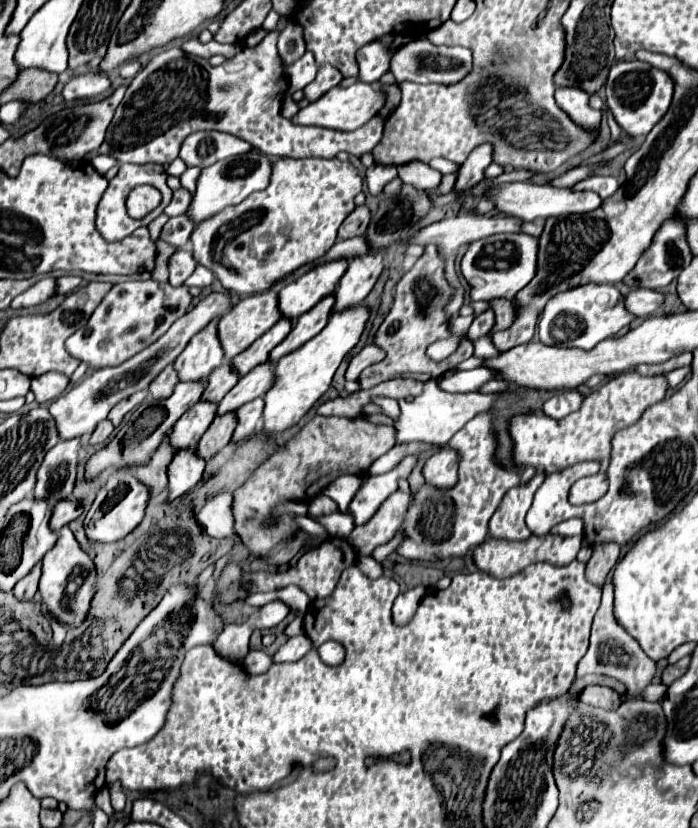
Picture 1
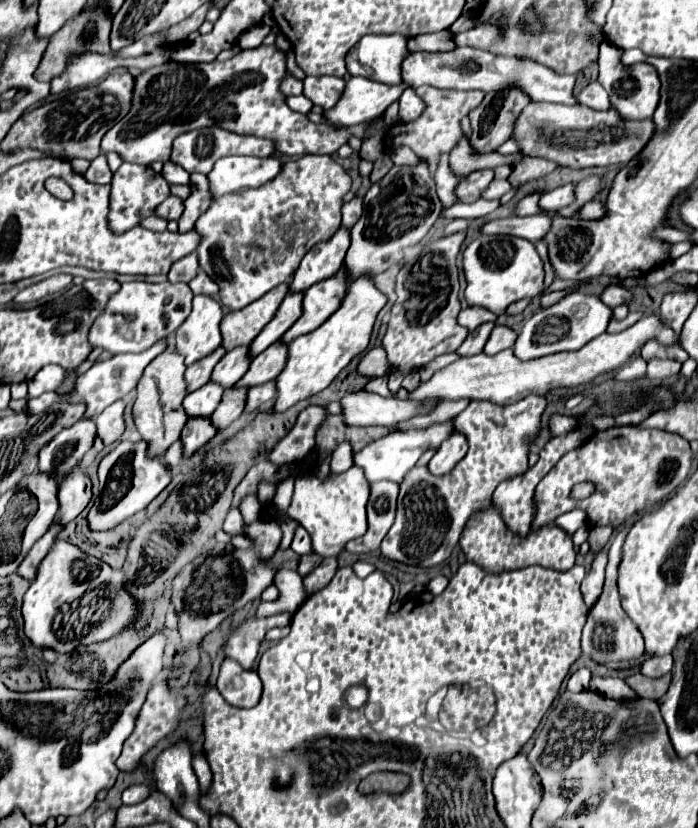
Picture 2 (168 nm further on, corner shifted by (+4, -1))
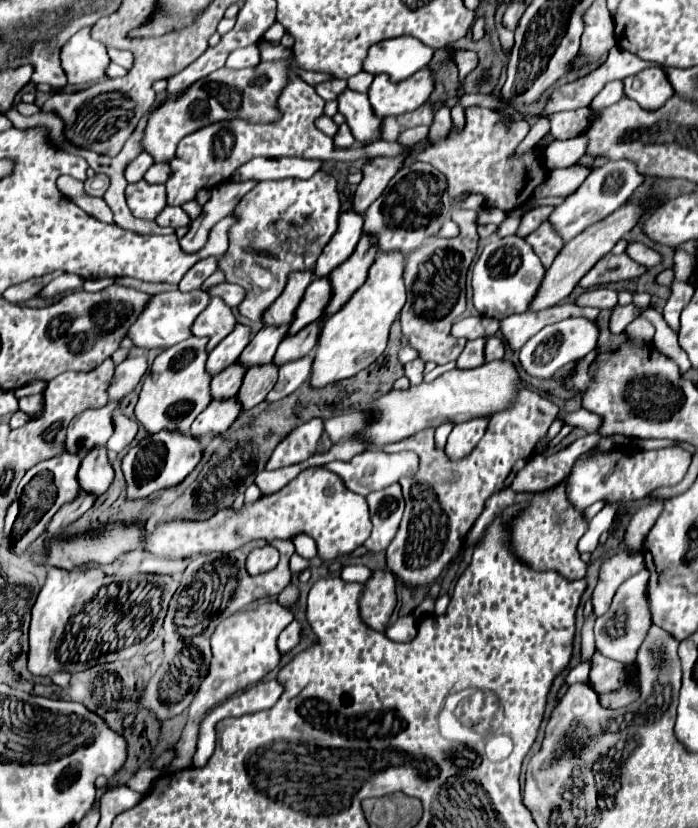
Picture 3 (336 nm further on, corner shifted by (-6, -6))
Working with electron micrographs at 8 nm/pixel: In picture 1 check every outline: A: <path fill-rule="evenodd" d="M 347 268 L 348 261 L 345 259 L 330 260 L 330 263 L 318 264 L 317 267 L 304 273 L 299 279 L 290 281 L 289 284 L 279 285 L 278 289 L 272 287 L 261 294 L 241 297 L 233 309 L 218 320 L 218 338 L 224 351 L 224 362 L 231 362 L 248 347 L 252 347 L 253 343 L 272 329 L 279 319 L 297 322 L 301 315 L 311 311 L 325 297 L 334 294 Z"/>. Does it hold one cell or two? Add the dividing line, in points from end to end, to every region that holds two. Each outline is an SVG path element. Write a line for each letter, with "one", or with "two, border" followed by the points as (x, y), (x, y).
A: two, border (278, 289), (277, 305), (282, 317)

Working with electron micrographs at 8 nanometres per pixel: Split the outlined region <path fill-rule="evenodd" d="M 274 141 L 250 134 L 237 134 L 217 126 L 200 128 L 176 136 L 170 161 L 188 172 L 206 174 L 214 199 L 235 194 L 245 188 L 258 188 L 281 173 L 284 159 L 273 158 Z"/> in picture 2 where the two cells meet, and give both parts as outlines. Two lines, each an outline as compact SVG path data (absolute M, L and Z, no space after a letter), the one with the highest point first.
M212 126L190 130L176 136L172 145L170 161L184 168L189 175L193 173L208 175L213 169L215 162L220 158L224 158L224 156L243 155L266 158L275 152L276 146L274 141L267 138L260 138L250 134L237 134L224 128Z
M224 156L207 175L214 199L235 194L245 188L258 188L281 173L284 159L255 156Z

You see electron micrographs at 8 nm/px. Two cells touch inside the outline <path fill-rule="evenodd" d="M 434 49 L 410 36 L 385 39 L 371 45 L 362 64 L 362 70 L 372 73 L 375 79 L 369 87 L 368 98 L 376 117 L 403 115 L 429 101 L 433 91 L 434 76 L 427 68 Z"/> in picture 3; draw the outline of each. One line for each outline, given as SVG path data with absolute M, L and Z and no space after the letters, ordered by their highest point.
M410 36L385 39L371 45L362 70L374 76L385 74L392 83L399 83L427 68L433 52L433 48Z
M428 68L399 83L392 83L385 74L374 78L369 87L368 98L372 113L381 120L415 111L429 101L434 86L434 76Z

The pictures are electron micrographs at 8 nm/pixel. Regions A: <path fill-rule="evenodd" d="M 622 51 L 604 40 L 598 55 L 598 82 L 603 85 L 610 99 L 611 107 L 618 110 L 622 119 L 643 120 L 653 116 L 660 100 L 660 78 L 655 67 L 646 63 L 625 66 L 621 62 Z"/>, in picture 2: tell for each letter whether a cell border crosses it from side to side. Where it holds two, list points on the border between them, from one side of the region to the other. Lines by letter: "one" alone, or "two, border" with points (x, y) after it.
A: one

